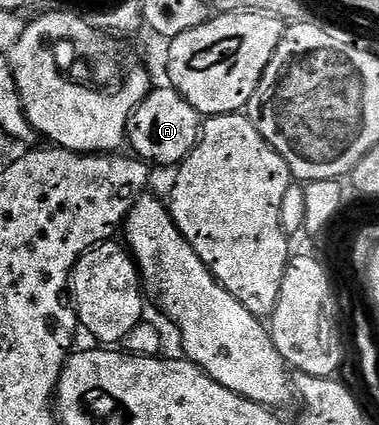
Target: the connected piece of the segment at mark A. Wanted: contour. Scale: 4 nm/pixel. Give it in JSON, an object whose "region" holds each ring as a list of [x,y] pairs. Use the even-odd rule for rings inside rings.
{"region":[[[150,89],[149,94],[139,103],[129,117],[127,146],[136,157],[161,166],[176,167],[195,148],[201,134],[202,115],[179,91]],[[133,149],[133,150],[132,150]]]}

